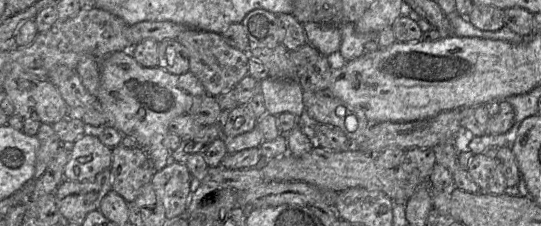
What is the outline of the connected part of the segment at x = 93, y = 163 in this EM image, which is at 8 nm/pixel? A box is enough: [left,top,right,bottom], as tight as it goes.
[63,135,112,182]

